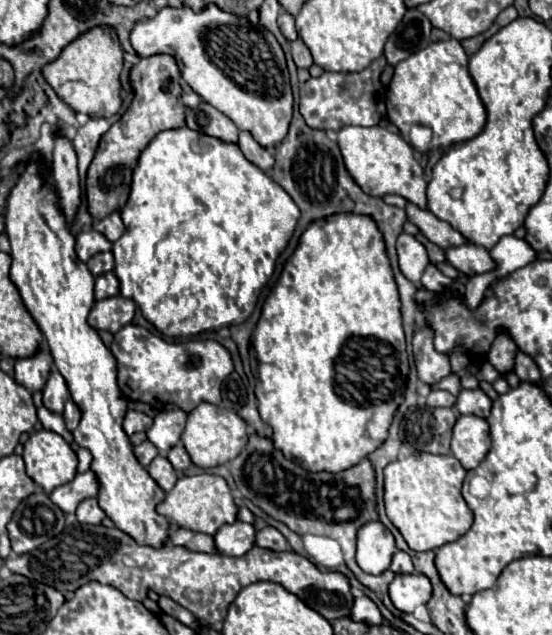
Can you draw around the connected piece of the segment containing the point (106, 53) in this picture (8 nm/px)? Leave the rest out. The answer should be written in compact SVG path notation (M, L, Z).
M93 27L71 41L57 61L51 61L43 69L45 81L53 91L73 109L87 115L111 117L121 107L121 83L119 73L123 69L123 49L113 29Z

